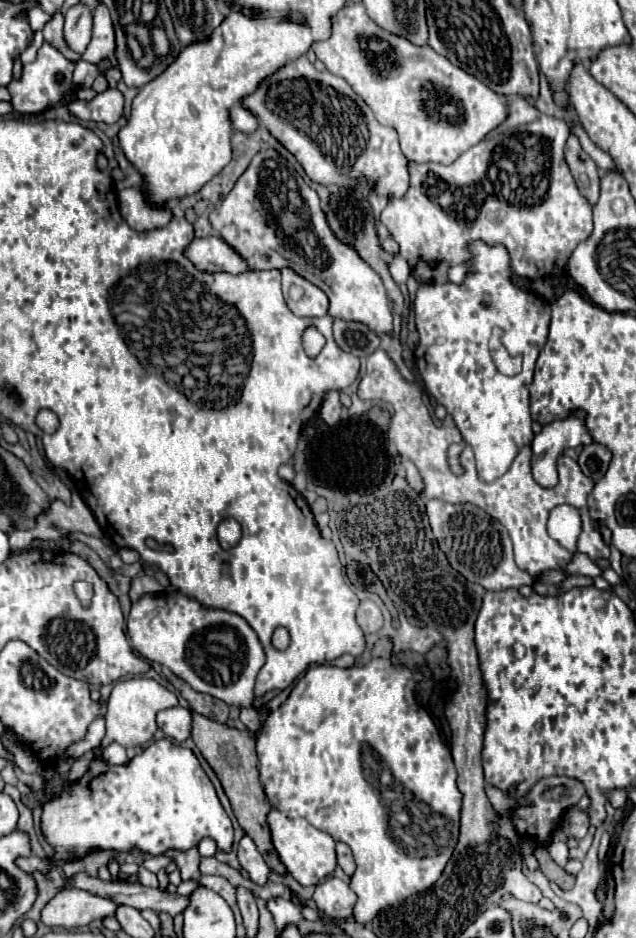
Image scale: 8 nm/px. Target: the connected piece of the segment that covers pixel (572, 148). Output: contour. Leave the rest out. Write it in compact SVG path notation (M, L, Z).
M575 134L569 136L567 146L565 146L565 160L571 168L571 174L579 186L579 192L595 204L599 198L599 174L597 174L597 164L591 160L591 156L581 148L579 140Z

